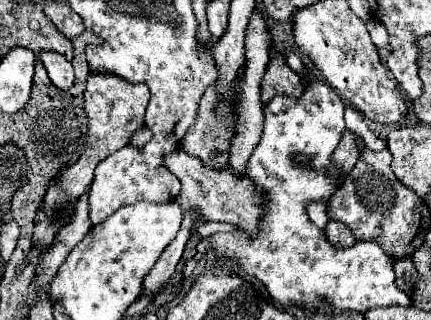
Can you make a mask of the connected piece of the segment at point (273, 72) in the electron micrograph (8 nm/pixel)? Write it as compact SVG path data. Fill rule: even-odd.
M273 45L273 57L269 57L269 65L261 81L261 103L267 105L275 95L301 97L303 89L305 87L299 75L287 67L285 55L279 53L277 47Z

